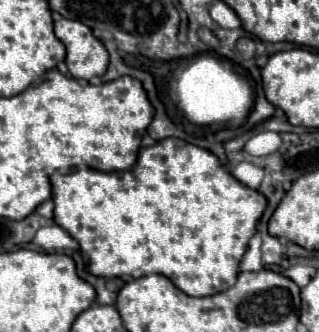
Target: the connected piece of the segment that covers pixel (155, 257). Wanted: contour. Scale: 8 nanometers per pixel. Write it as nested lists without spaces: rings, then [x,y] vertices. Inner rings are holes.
[[[164,138],[150,148],[142,148],[132,170],[56,170],[50,182],[54,194],[54,222],[80,242],[80,250],[88,256],[90,274],[104,278],[162,274],[188,296],[212,296],[236,282],[248,240],[256,234],[256,224],[268,204],[264,194],[240,184],[212,152],[180,138]]]

